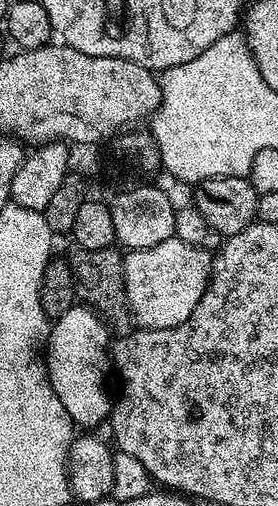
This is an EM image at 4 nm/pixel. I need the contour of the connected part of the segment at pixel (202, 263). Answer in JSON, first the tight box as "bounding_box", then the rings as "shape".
{"bounding_box":[123,238,213,328],"shape":[[[176,238],[159,242],[159,246],[126,251],[124,258],[123,282],[129,311],[141,328],[174,328],[187,322],[199,306],[213,272],[213,256],[206,249]]]}

